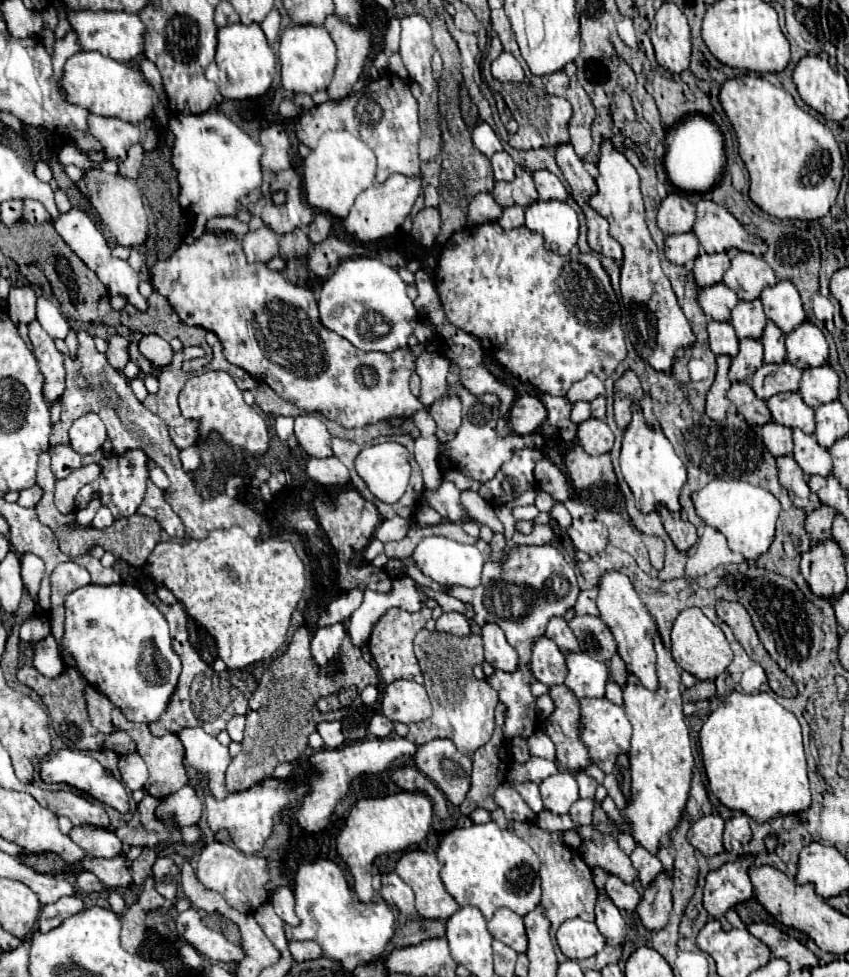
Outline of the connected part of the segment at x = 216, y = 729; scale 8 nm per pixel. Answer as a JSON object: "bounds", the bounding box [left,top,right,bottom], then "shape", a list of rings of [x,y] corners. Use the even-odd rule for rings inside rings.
{"bounds":[148,595,248,735],"shape":[[[150,595],[148,599],[154,605],[158,605],[160,613],[166,617],[166,621],[170,625],[170,637],[172,637],[174,651],[178,653],[178,657],[182,661],[182,673],[180,673],[180,679],[178,679],[178,687],[176,687],[176,691],[174,691],[174,695],[170,699],[170,705],[168,705],[166,713],[158,721],[154,721],[154,723],[148,725],[150,731],[154,735],[164,735],[168,731],[170,733],[180,733],[184,727],[202,727],[206,733],[218,735],[234,715],[244,715],[246,713],[248,703],[244,701],[244,697],[240,695],[240,691],[236,695],[232,695],[230,679],[224,673],[216,673],[212,667],[208,667],[200,659],[200,655],[194,651],[194,647],[188,643],[186,611],[184,611],[184,607],[180,603],[166,605],[156,595]]]}

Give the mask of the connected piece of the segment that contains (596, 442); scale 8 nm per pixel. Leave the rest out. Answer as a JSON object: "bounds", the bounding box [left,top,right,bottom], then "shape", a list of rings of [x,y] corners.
{"bounds":[578,419,614,455],"shape":[[[586,419],[578,425],[578,443],[590,455],[608,453],[614,445],[614,433],[600,419]]]}

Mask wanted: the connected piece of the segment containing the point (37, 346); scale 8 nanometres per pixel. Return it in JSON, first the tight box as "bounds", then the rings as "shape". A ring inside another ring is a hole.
{"bounds":[28,321,64,403],"shape":[[[32,321],[28,329],[30,329],[30,341],[34,345],[34,355],[38,359],[40,371],[46,377],[44,395],[46,401],[52,403],[56,397],[64,393],[64,359],[62,353],[56,349],[54,339],[42,329],[38,321]]]}

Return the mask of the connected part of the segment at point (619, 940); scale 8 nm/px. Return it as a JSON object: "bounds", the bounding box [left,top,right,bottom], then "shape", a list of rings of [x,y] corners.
{"bounds":[596,895,628,945],"shape":[[[600,895],[596,903],[596,925],[610,945],[624,945],[628,939],[628,923],[620,915],[618,907],[610,901],[610,897]]]}

